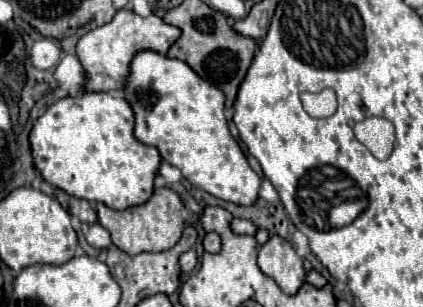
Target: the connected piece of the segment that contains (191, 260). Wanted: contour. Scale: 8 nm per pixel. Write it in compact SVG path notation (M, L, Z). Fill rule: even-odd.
M194 249L186 251L184 255L180 255L180 267L182 267L182 273L190 273L198 263L198 255Z

